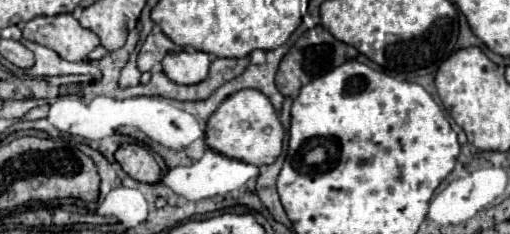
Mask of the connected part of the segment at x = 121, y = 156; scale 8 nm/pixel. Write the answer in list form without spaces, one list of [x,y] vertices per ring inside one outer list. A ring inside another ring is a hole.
[[[123,144],[115,152],[115,160],[121,164],[121,168],[137,182],[159,182],[161,170],[155,162],[155,158],[141,146],[141,144]]]

